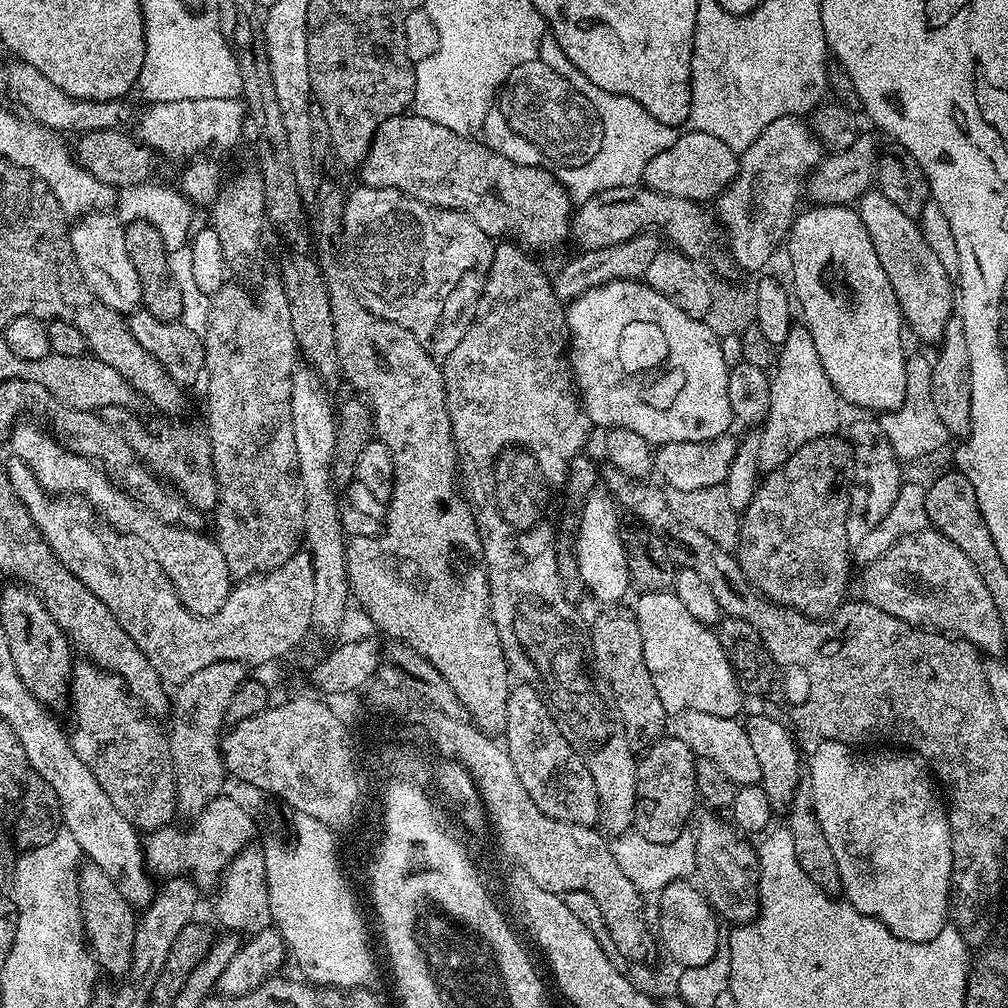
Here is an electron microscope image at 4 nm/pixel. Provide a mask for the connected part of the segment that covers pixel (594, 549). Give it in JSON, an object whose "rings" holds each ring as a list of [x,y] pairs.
{"rings":[[[592,490],[587,499],[584,518],[578,523],[576,532],[576,568],[580,571],[580,580],[592,591],[592,596],[604,606],[616,606],[627,592],[630,592],[626,554],[622,546],[620,529],[622,521],[616,517],[618,505],[607,491]]]}

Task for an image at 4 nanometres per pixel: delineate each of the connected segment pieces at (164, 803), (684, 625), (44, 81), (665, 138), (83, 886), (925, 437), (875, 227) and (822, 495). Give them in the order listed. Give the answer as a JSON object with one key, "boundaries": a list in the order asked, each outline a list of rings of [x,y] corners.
{"boundaries":[[[[80,663],[73,667],[70,685],[70,708],[76,711],[77,724],[70,732],[74,754],[90,766],[90,774],[98,778],[98,786],[106,790],[126,822],[148,834],[169,827],[178,813],[176,771],[165,729],[147,720],[152,718],[141,711],[122,678],[94,663]]],[[[675,591],[641,592],[635,598],[634,611],[638,630],[642,634],[642,654],[646,670],[650,670],[650,678],[654,678],[654,690],[658,690],[658,698],[662,698],[664,709],[670,714],[702,710],[705,714],[718,714],[718,718],[739,717],[740,707],[746,703],[746,697],[740,691],[740,683],[736,680],[715,631],[709,625],[698,622],[698,618],[693,618],[686,606],[682,606]]],[[[17,63],[10,76],[14,79],[14,98],[17,104],[35,123],[46,125],[61,134],[76,132],[81,136],[87,132],[113,131],[124,126],[130,118],[130,108],[127,101],[76,99],[72,95],[54,86],[48,78],[43,77],[34,66]]],[[[607,93],[604,100],[608,102],[608,108],[613,118],[610,120],[610,128],[606,128],[602,136],[602,144],[598,148],[597,154],[594,154],[590,161],[583,163],[582,166],[574,167],[561,173],[560,181],[567,190],[569,196],[577,203],[584,203],[590,197],[597,196],[598,193],[616,188],[633,187],[642,179],[645,170],[651,158],[656,157],[662,150],[669,149],[673,145],[676,134],[675,131],[662,122],[658,122],[648,110],[632,98],[626,98],[625,95],[614,95]]],[[[85,863],[79,869],[76,881],[80,895],[80,915],[84,917],[84,931],[90,941],[90,951],[99,967],[112,976],[127,977],[132,968],[132,947],[136,933],[137,909],[118,894],[118,886],[96,864]]],[[[909,355],[906,359],[907,398],[893,412],[883,413],[879,423],[893,448],[894,454],[901,462],[920,460],[931,452],[936,452],[950,440],[946,426],[942,426],[942,418],[934,410],[934,402],[930,399],[930,374],[932,360],[924,356]]],[[[879,190],[865,192],[858,201],[858,211],[859,227],[865,228],[870,234],[870,242],[874,242],[874,250],[878,254],[879,261],[882,262],[882,270],[886,270],[886,278],[890,278],[890,286],[897,295],[905,325],[909,329],[912,327],[912,332],[918,339],[935,345],[943,339],[946,324],[954,314],[954,308],[952,308],[953,277],[948,275],[942,262],[938,262],[934,250],[926,246],[926,238],[922,238],[919,223],[913,217],[902,214],[902,210],[898,210],[898,206],[894,206],[894,202],[890,202],[890,198],[886,198]]],[[[833,434],[814,438],[802,446],[802,450],[794,450],[782,466],[778,466],[773,472],[767,473],[759,481],[754,498],[748,508],[743,509],[740,517],[740,542],[738,545],[738,559],[742,570],[755,588],[764,595],[767,600],[773,600],[775,604],[781,604],[787,608],[793,608],[795,612],[800,612],[803,616],[810,616],[814,620],[823,620],[831,617],[832,613],[839,610],[841,604],[845,603],[848,592],[848,560],[850,564],[850,547],[847,542],[846,518],[848,507],[850,506],[851,478],[854,474],[854,454],[847,439],[843,435]]]]}

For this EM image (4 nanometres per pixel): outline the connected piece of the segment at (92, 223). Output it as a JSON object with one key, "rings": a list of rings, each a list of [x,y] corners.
{"rings":[[[106,211],[79,217],[70,228],[70,246],[74,250],[78,270],[82,270],[82,278],[92,293],[116,312],[131,314],[141,307],[142,282],[138,282],[130,254],[126,254],[126,234],[121,217],[112,215],[111,211]]]}

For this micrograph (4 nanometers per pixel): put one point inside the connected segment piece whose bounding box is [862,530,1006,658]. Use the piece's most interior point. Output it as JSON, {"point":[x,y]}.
{"point":[924,580]}

